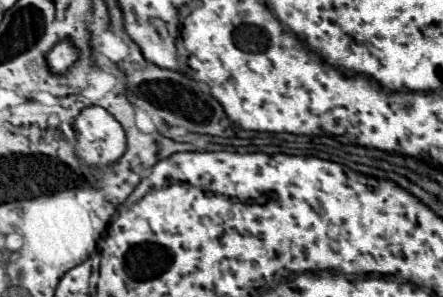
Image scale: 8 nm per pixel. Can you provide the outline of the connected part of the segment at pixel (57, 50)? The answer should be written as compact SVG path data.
M58 41L48 51L46 63L48 63L48 69L52 73L60 75L60 73L68 73L68 69L78 61L78 57L80 57L80 53L78 53L78 49L70 41Z

